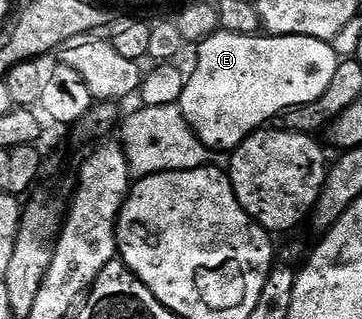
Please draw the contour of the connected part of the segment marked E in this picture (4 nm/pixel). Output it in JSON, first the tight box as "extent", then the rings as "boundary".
{"extent":[179,29,339,153],"boundary":[[[219,29],[196,48],[197,64],[193,72],[188,72],[179,104],[183,117],[187,117],[191,129],[203,145],[215,151],[232,153],[248,135],[272,124],[287,109],[307,105],[307,101],[315,101],[315,97],[326,91],[327,85],[331,85],[331,77],[335,77],[339,62],[333,46],[332,42],[306,35],[236,35]]]}

